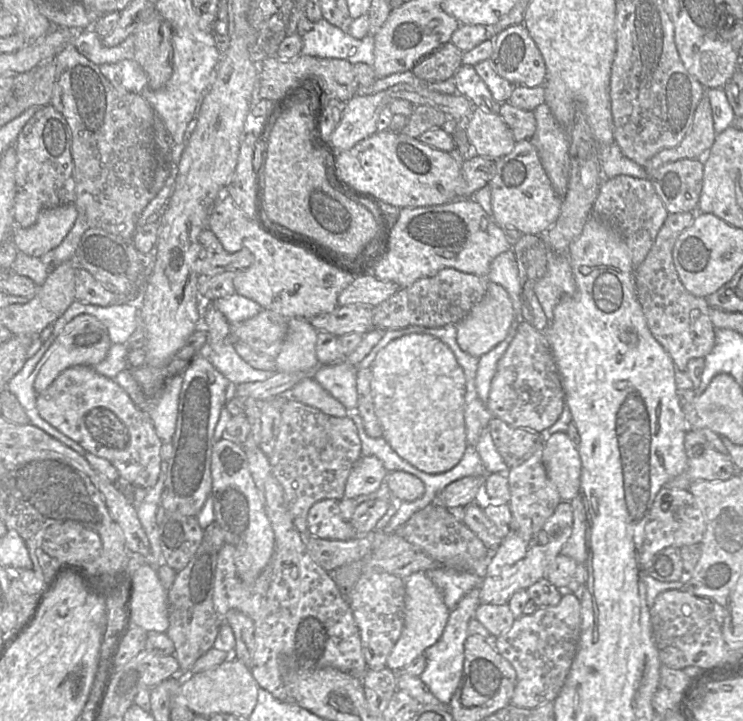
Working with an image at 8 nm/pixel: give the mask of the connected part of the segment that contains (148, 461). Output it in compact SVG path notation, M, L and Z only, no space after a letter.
M73 366L61 372L42 392L36 395L36 409L46 422L77 442L85 452L109 461L119 473L119 485L145 491L157 482L160 469L162 440L143 410L135 405L127 392L113 379L97 373L93 367Z

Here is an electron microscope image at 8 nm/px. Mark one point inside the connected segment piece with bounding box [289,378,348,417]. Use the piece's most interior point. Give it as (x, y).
(308, 391)

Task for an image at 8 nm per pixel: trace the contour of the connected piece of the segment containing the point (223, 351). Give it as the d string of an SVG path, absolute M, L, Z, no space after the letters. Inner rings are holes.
M227 338L217 347L205 345L205 356L232 386L240 383L264 381L270 378L273 373L254 369L243 360L234 349L234 340Z

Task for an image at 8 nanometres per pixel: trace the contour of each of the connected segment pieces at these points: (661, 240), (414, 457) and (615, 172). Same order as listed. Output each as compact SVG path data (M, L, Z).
M682 212L668 214L663 226L659 230L656 240L641 265L635 270L635 288L637 298L647 320L647 325L654 338L663 346L672 358L678 370L685 371L687 363L693 358L704 358L715 344L715 330L709 315L709 308L705 298L696 297L686 290L681 283L673 262L673 248L678 237L693 222L696 212Z
M410 333L390 341L371 363L371 392L383 438L405 461L428 474L446 472L461 460L465 449L464 404L466 378L451 349L426 333Z
M615 143L599 149L599 160L604 179L628 175L639 179L649 177L643 166L627 158Z

